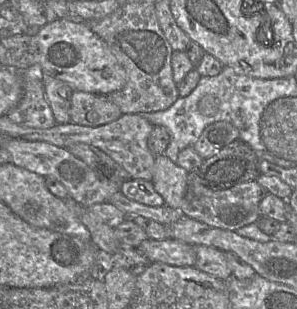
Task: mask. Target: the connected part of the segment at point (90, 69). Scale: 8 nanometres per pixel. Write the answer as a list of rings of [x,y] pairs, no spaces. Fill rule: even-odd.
[[[81,17],[58,18],[42,26],[35,35],[39,46],[39,66],[43,76],[66,82],[73,91],[108,95],[127,83],[124,68],[107,44],[86,25]]]

